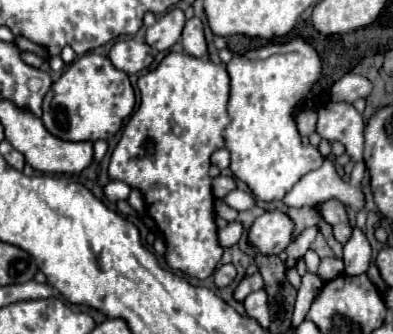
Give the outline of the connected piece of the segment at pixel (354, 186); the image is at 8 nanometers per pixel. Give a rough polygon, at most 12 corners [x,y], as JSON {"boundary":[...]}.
{"boundary":[[324,160],[286,196],[286,206],[326,200],[360,210],[360,178],[340,180],[334,162]]}

